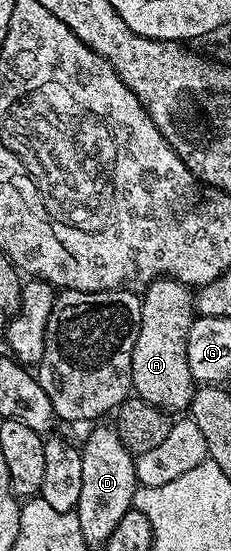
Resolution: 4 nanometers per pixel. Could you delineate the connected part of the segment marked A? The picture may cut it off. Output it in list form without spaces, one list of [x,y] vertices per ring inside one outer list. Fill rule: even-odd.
[[[174,277],[155,279],[142,292],[141,325],[137,345],[133,345],[131,386],[138,398],[168,413],[190,408],[197,390],[187,356],[187,334],[196,315],[192,288]]]

